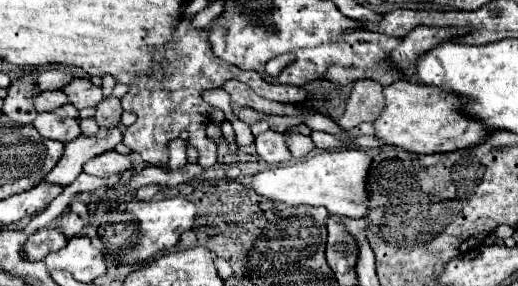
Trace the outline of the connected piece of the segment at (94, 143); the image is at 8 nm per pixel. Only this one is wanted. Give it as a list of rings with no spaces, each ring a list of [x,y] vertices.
[[[117,126],[101,128],[97,132],[97,136],[93,136],[93,138],[87,138],[81,134],[79,138],[65,144],[65,152],[63,152],[61,160],[43,180],[47,184],[69,186],[81,174],[81,166],[85,162],[89,162],[91,158],[95,158],[107,150],[113,150],[119,142],[121,142],[121,130]]]

